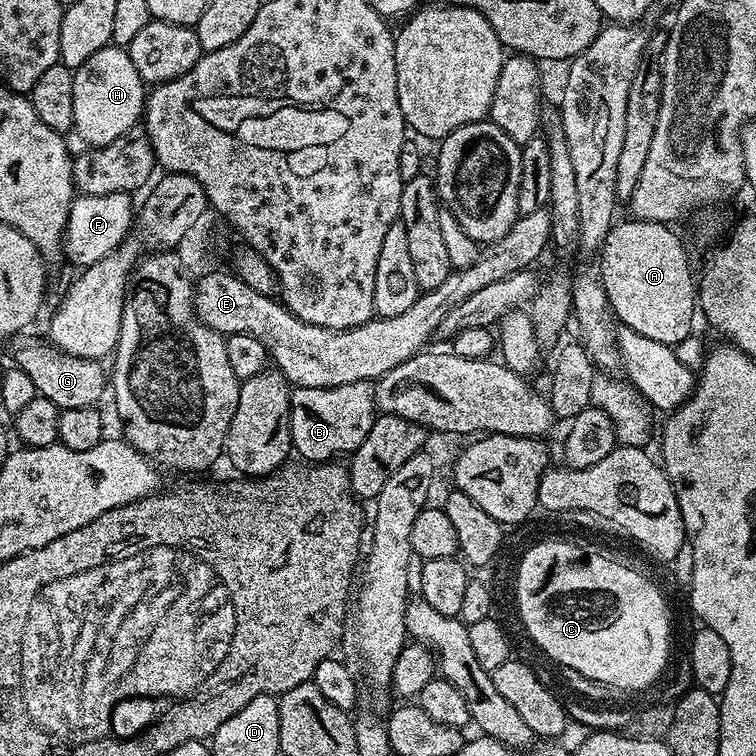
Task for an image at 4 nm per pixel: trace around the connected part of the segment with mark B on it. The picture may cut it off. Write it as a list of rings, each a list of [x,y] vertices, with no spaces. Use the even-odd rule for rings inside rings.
[[[367,380],[333,388],[292,388],[291,393],[292,447],[297,457],[308,460],[304,462],[332,462],[356,452],[378,415],[376,389]]]

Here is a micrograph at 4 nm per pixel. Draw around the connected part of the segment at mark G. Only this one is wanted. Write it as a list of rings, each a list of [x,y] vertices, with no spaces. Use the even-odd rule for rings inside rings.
[[[32,334],[12,337],[7,341],[6,348],[12,351],[11,363],[17,368],[26,370],[26,374],[30,374],[39,395],[50,398],[50,402],[54,402],[54,406],[58,406],[61,410],[94,408],[101,403],[99,400],[103,398],[104,392],[106,396],[110,388],[110,376],[101,361],[83,360],[71,356],[69,352],[61,352],[43,335],[40,335],[41,337],[28,335]]]

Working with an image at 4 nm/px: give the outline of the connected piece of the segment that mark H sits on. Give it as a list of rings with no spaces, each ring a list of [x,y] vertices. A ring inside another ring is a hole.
[[[108,45],[73,71],[73,133],[87,147],[100,147],[124,136],[141,121],[147,91],[128,51],[121,45]]]

